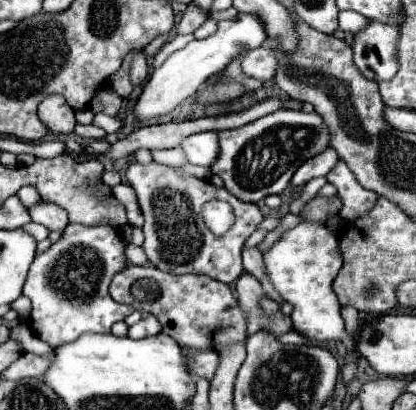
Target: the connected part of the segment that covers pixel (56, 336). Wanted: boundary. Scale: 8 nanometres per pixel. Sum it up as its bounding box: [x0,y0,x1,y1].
[23,223,135,345]

